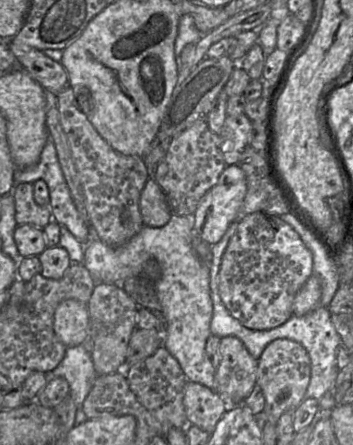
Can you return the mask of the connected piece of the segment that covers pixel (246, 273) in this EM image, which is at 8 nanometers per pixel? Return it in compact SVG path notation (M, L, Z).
M255 212L238 224L223 253L218 288L228 312L252 330L269 330L284 324L292 315L293 300L312 275L309 249L298 233L280 216Z

